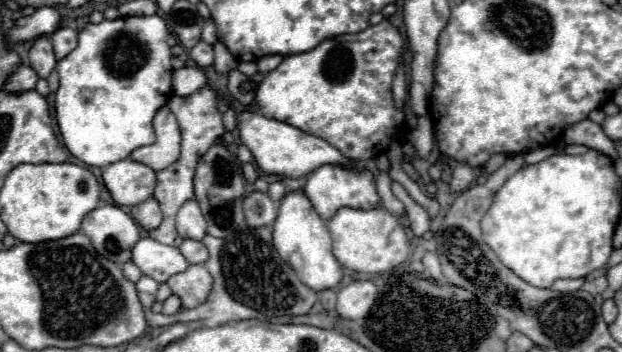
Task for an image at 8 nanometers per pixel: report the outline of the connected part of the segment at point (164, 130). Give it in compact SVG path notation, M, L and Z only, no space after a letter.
M162 107L156 113L154 131L156 131L156 141L152 145L138 147L136 151L132 151L130 159L148 165L154 171L162 171L180 157L180 129L176 117L170 113L168 107Z

